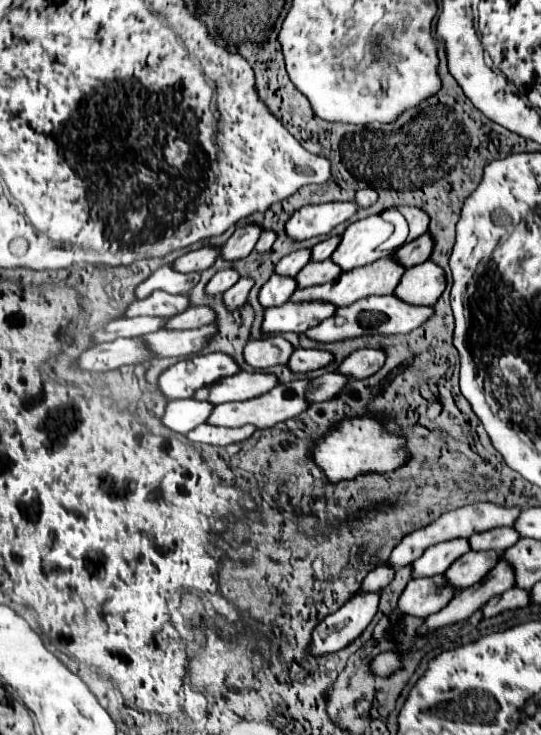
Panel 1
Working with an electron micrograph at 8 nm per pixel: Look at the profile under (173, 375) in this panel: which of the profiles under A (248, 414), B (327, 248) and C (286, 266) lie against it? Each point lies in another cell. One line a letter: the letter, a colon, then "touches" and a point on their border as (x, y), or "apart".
A: apart
B: apart
C: apart

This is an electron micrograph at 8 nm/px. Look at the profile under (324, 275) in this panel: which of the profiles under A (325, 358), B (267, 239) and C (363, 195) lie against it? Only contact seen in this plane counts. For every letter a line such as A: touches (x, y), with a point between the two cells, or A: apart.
A: apart
B: apart
C: apart

